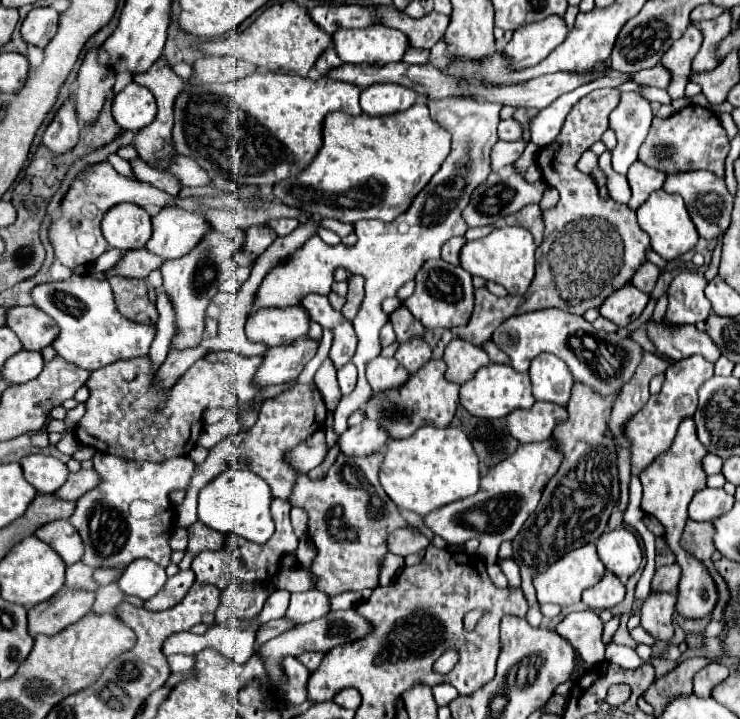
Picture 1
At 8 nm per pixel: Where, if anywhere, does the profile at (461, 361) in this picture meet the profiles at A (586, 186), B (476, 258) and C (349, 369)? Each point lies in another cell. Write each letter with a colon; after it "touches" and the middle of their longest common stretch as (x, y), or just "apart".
A: touches (468, 341)
B: apart
C: apart

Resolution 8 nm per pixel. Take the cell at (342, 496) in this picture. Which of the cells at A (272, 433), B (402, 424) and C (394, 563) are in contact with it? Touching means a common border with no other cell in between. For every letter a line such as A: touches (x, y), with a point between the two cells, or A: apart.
A: touches (293, 489)
B: apart
C: touches (381, 568)

